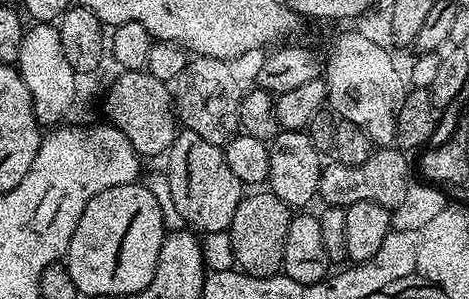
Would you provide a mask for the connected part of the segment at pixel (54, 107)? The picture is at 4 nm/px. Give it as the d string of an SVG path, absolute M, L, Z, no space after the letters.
M34 23L27 28L20 43L20 55L16 66L18 74L28 87L34 114L39 126L54 127L65 122L74 105L74 96L78 93L79 78L74 72L72 63L64 56L64 47L60 43L60 31L54 23Z

